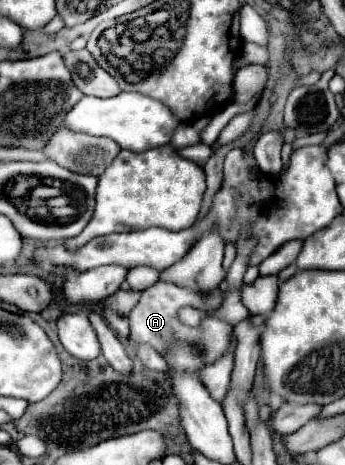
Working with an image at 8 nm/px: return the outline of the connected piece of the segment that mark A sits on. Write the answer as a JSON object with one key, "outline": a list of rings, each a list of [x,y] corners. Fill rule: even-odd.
{"outline":[[[158,281],[154,287],[148,287],[146,291],[142,291],[140,301],[128,315],[130,317],[130,339],[134,343],[146,343],[146,345],[154,347],[160,355],[166,355],[168,351],[174,351],[178,347],[196,347],[202,355],[202,361],[206,365],[212,365],[222,355],[228,353],[230,343],[232,343],[232,331],[234,331],[234,327],[228,321],[224,321],[216,315],[216,311],[222,307],[222,301],[224,301],[224,297],[222,297],[220,287],[204,293],[204,291],[180,287],[170,281]],[[182,307],[194,307],[194,309],[206,313],[198,327],[188,327],[178,319],[178,311]]]}

